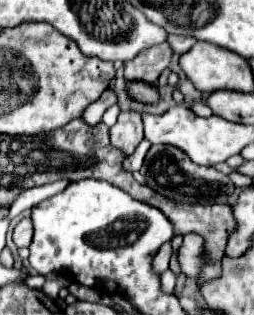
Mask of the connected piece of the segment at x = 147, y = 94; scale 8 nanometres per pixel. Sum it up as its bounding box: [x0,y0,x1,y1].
[126,82,158,104]

